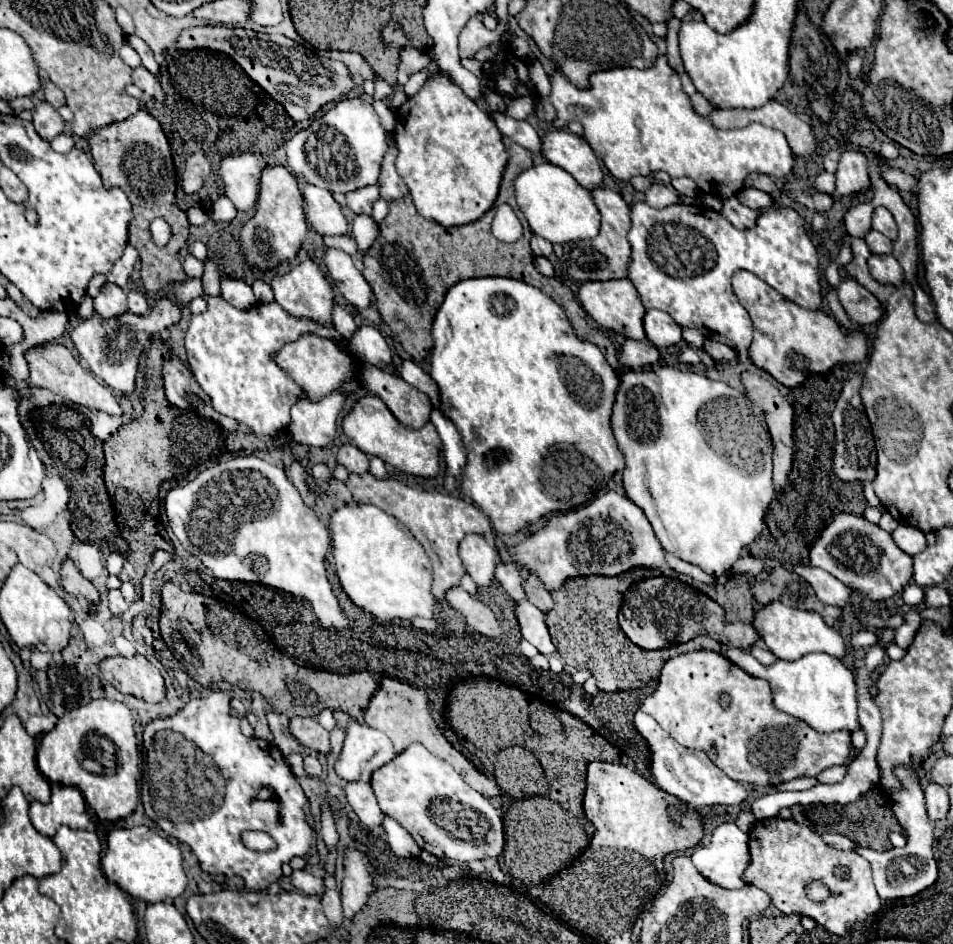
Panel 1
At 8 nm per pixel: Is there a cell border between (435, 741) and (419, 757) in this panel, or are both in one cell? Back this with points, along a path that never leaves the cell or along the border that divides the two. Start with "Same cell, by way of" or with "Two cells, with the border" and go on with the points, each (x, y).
Two cells, with the border (397, 753), (406, 750), (410, 744), (420, 743), (432, 752), (434, 756), (446, 760), (451, 765)

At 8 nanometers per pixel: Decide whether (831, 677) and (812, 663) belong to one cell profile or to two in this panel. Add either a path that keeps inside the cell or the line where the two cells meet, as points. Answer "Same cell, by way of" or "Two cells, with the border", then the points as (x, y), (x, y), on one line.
Same cell, by way of (822, 668)

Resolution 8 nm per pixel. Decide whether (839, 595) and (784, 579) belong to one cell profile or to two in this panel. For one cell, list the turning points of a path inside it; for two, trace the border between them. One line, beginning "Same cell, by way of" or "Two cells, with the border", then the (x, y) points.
Two cells, with the border (792, 568), (796, 574), (799, 574), (812, 586), (816, 596), (825, 605), (829, 604), (830, 606), (838, 606), (838, 608), (843, 609)

